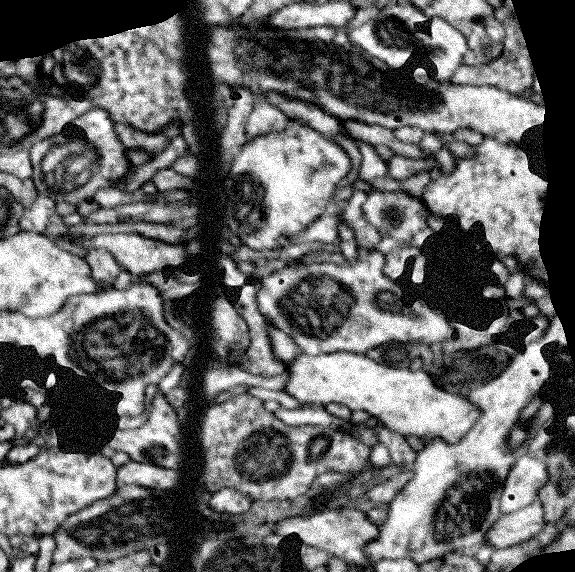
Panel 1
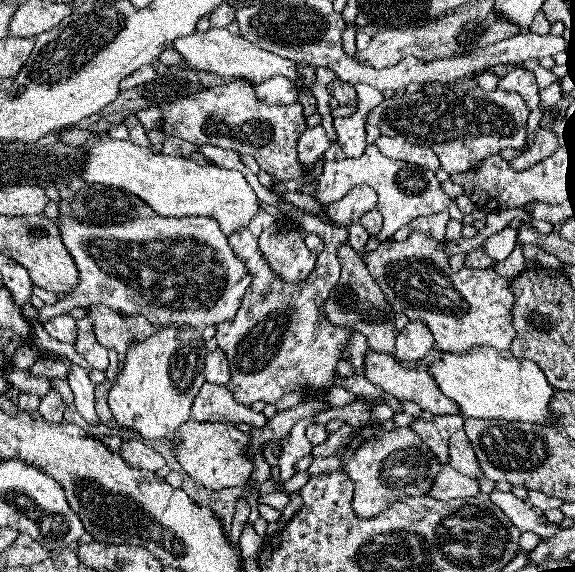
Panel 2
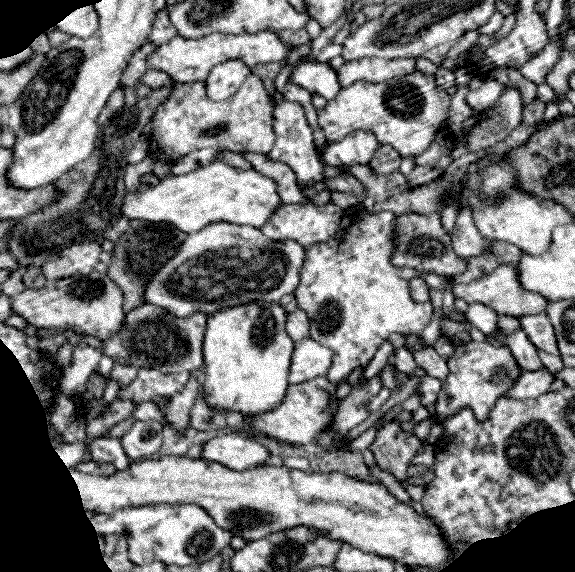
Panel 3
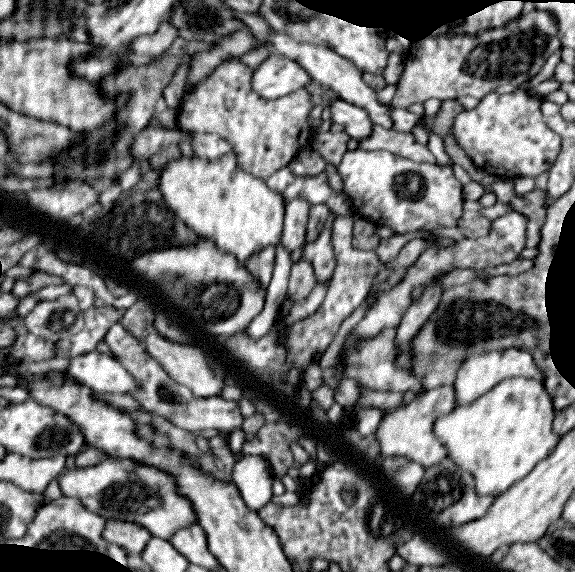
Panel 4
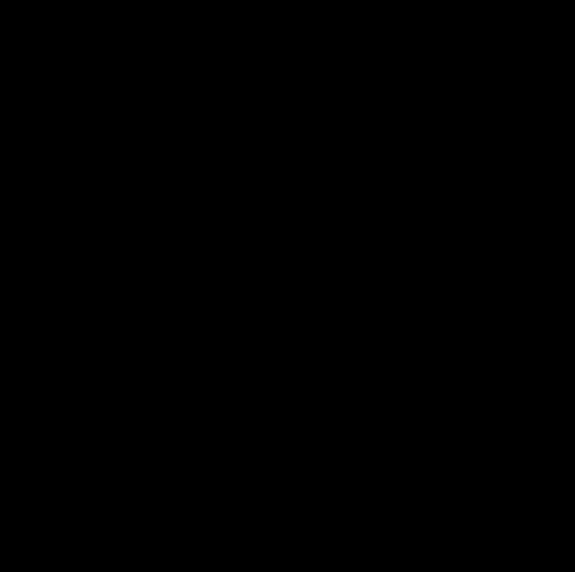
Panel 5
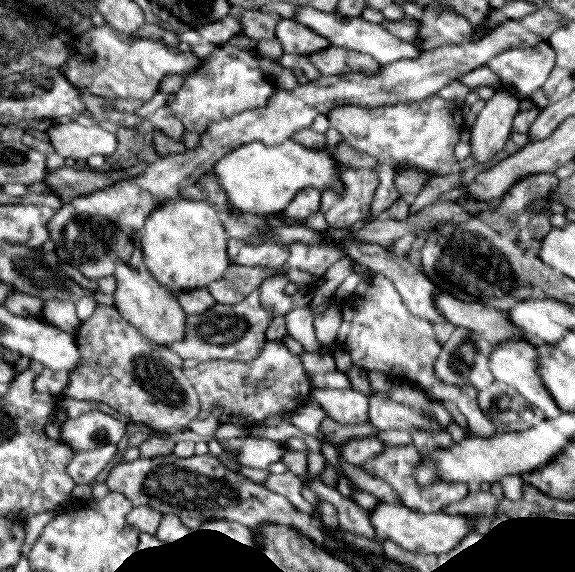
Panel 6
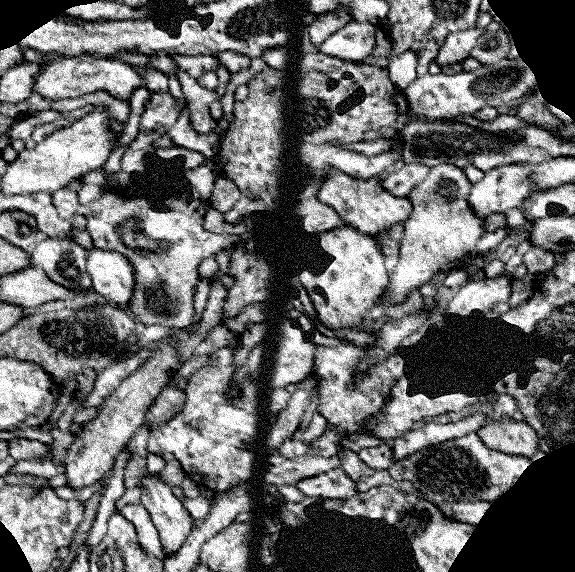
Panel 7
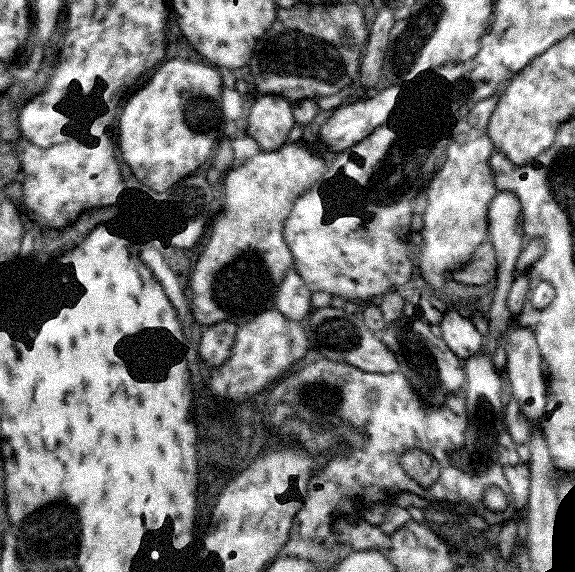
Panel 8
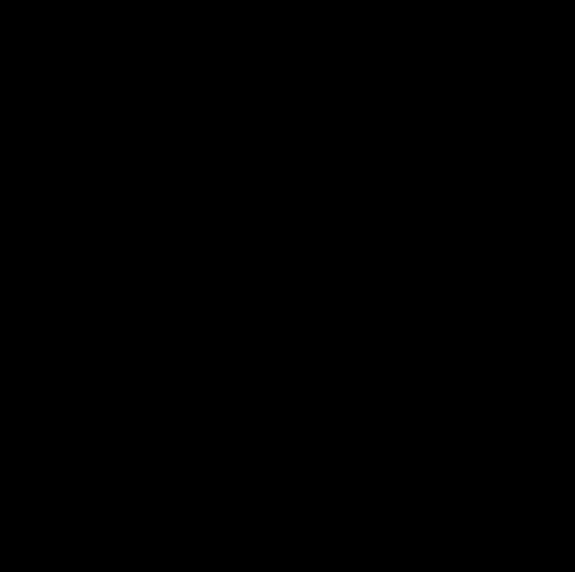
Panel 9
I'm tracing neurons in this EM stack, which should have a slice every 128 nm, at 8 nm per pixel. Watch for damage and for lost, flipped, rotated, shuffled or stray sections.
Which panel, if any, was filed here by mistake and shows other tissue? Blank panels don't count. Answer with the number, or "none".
8

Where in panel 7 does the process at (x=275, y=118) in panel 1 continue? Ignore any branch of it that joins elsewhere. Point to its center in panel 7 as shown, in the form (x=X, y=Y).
(x=435, y=95)

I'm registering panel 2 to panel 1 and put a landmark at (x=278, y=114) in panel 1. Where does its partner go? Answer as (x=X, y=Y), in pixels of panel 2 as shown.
(x=148, y=464)

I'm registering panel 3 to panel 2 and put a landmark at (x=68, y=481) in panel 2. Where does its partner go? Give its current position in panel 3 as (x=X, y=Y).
(x=190, y=502)

